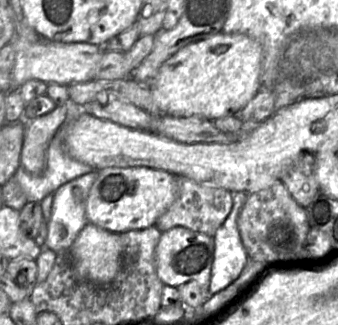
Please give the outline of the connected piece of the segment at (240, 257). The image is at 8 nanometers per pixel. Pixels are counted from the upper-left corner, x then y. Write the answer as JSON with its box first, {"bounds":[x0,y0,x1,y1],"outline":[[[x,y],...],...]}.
{"bounds":[207,191,248,299],"outline":[[[243,191],[232,193],[232,209],[212,236],[215,250],[207,299],[237,280],[248,261],[248,254],[238,229],[238,215],[247,200],[248,193]]]}

